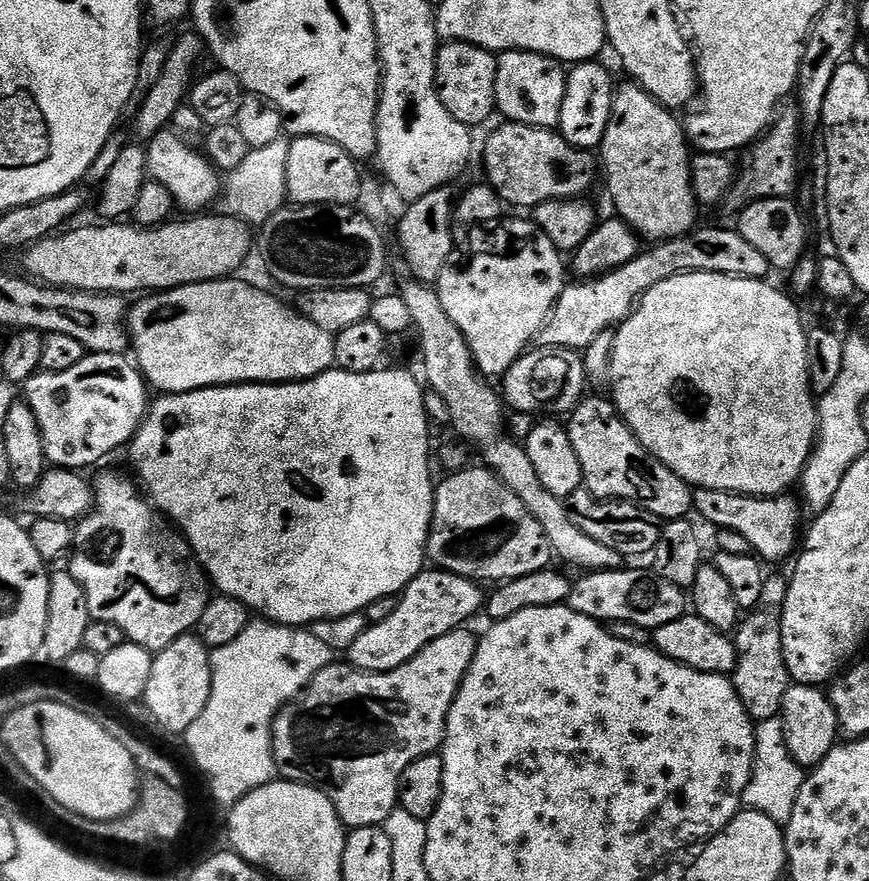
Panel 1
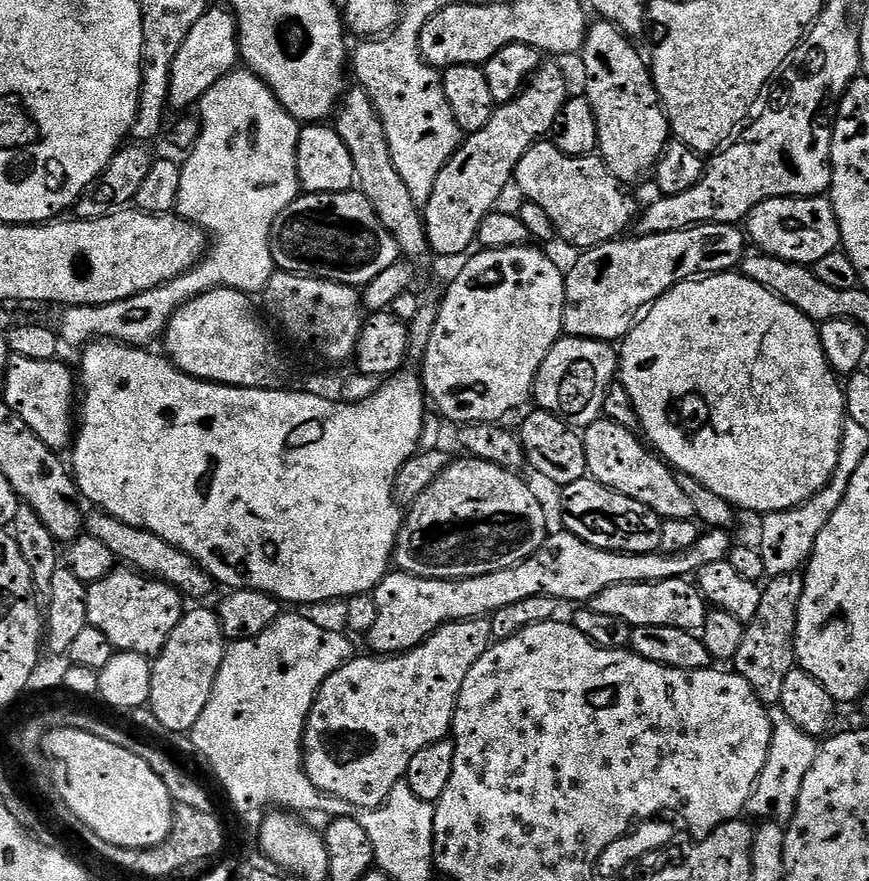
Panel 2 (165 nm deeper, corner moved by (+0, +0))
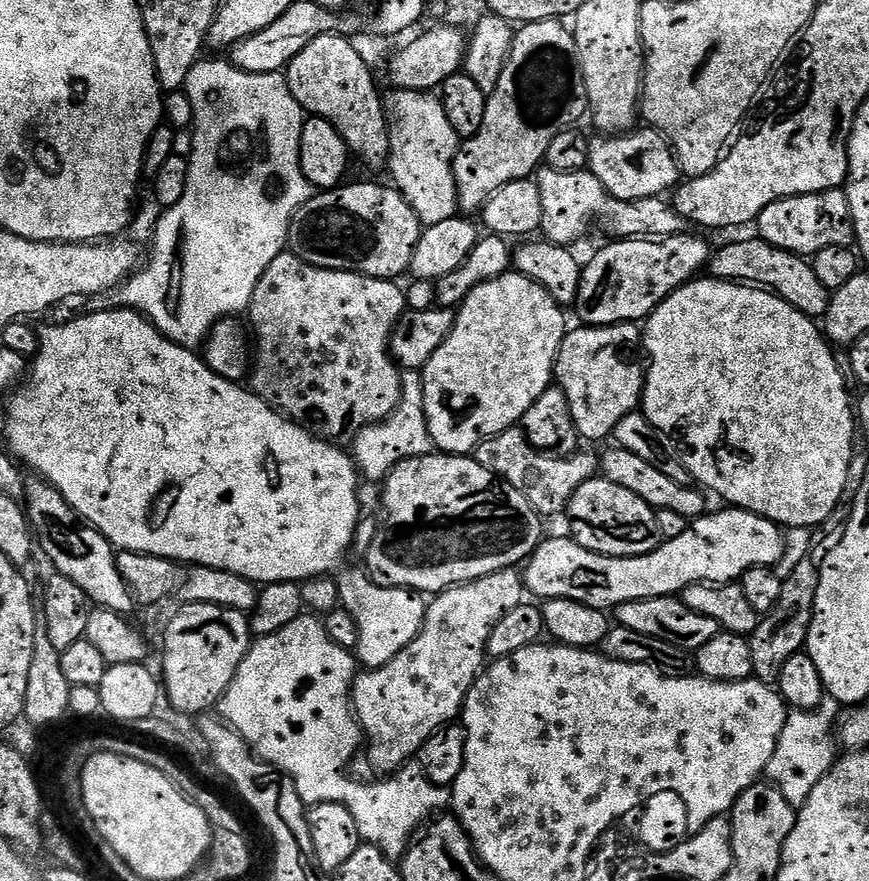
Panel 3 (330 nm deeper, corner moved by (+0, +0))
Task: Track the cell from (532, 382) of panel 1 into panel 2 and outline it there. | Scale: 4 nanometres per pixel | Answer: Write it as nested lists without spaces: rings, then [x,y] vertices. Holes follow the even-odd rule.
[[[565,335],[557,340],[556,345],[546,354],[546,362],[534,378],[531,399],[536,400],[535,407],[541,412],[554,414],[562,422],[577,430],[589,428],[595,420],[601,419],[608,388],[618,376],[618,352],[611,343],[602,340],[587,340],[581,336]]]

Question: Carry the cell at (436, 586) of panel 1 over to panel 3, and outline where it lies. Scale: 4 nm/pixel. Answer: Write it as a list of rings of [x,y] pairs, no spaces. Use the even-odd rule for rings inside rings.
[[[731,506],[721,507],[721,512],[709,511],[707,514],[697,516],[695,520],[691,521],[686,530],[686,534],[678,534],[678,538],[673,540],[664,540],[660,547],[655,548],[650,554],[642,554],[641,556],[603,556],[594,550],[586,550],[578,541],[564,536],[552,536],[541,540],[539,546],[532,551],[532,555],[528,557],[526,563],[522,568],[522,575],[524,577],[524,586],[529,593],[532,592],[541,601],[553,600],[554,598],[570,598],[574,602],[582,602],[586,606],[594,606],[601,610],[614,610],[619,604],[626,602],[638,602],[646,598],[658,598],[659,596],[675,596],[683,593],[686,586],[691,584],[731,584],[739,581],[746,574],[746,570],[751,568],[771,568],[779,563],[784,556],[785,533],[782,531],[781,525],[774,523],[772,520],[762,518],[753,512],[747,512],[745,508],[733,508]]]

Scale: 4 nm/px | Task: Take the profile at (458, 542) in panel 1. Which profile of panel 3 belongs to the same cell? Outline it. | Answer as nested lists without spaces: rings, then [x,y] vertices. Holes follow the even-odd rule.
[[[431,454],[404,460],[388,474],[382,489],[385,516],[366,557],[367,575],[379,588],[410,588],[421,594],[439,594],[445,588],[523,565],[546,536],[545,521],[527,498],[471,455]]]

